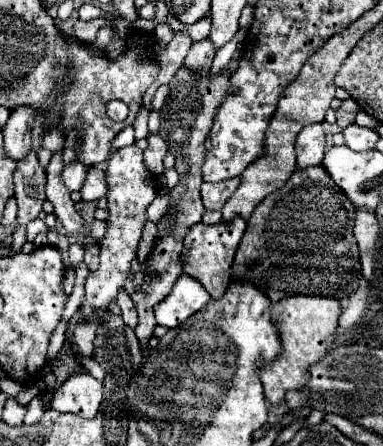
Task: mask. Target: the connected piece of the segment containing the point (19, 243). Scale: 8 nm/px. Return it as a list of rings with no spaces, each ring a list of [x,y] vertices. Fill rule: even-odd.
[[[17,227],[13,233],[13,245],[11,245],[11,253],[9,255],[17,255],[21,251],[21,247],[25,245],[25,227]]]

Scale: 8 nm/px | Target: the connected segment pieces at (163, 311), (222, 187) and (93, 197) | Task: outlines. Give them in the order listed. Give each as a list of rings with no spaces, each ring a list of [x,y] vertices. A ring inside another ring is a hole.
[[[183,273],[177,279],[177,283],[173,285],[171,293],[161,303],[155,305],[157,325],[177,327],[185,319],[189,319],[191,315],[201,311],[209,299],[211,297],[205,291],[205,287],[197,279]]]
[[[233,177],[229,181],[221,181],[221,183],[203,183],[201,185],[201,199],[207,211],[217,211],[223,209],[225,201],[233,195],[233,191],[237,189],[237,185],[241,183],[239,177]]]
[[[97,167],[87,169],[87,177],[81,187],[81,197],[83,201],[97,201],[105,197],[105,173]]]

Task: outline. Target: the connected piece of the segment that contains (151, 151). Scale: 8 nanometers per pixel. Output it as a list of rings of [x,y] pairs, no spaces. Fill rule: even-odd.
[[[151,135],[151,137],[147,137],[147,141],[149,141],[149,147],[143,151],[143,155],[145,155],[145,167],[153,175],[161,175],[165,171],[163,157],[167,153],[167,145],[165,145],[165,141],[159,135]]]

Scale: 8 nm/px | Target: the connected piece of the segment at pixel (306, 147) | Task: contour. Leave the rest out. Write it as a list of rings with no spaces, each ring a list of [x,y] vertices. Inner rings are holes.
[[[321,123],[309,125],[297,137],[297,167],[319,165],[325,153],[325,131]]]

